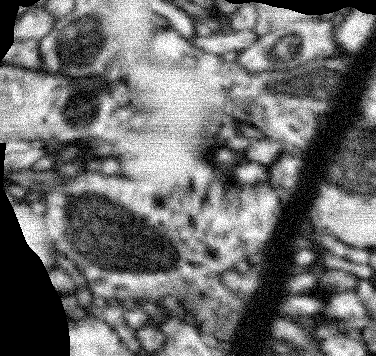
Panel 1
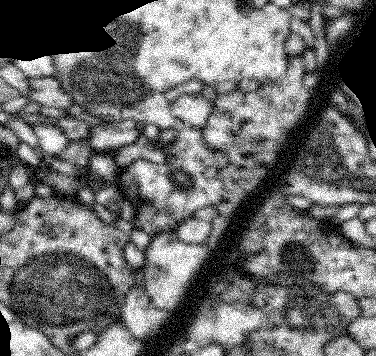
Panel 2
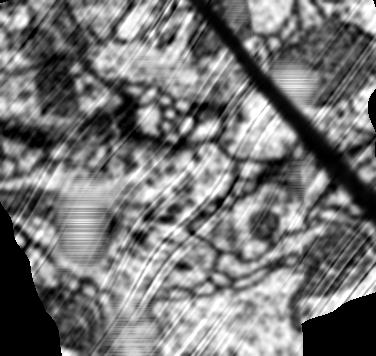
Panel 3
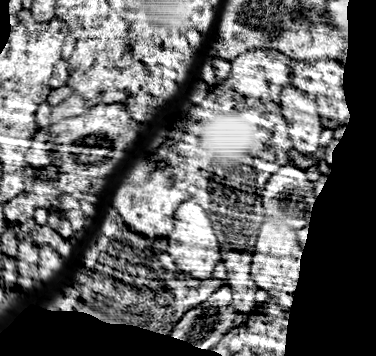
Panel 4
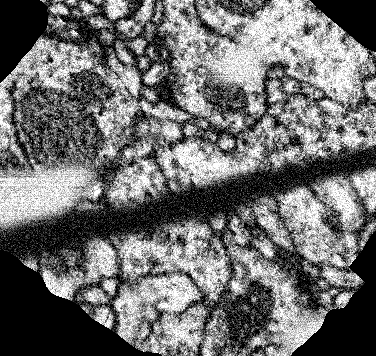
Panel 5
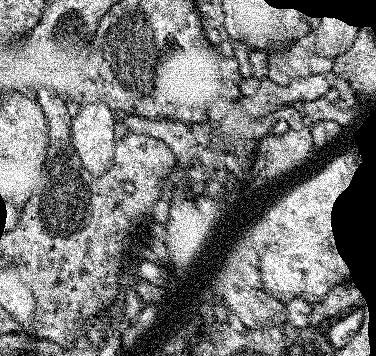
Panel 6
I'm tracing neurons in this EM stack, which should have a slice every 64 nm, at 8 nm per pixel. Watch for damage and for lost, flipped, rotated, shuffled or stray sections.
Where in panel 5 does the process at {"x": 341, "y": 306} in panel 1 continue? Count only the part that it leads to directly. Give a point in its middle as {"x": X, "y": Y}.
{"x": 114, "y": 7}

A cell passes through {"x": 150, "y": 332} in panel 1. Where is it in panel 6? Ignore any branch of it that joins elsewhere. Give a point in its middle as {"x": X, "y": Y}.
{"x": 299, "y": 312}

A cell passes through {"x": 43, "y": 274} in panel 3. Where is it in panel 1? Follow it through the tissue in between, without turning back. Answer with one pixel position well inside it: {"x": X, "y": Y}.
{"x": 57, "y": 280}

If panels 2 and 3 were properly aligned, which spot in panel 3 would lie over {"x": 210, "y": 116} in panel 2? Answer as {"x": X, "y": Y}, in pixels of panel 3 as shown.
{"x": 217, "y": 265}

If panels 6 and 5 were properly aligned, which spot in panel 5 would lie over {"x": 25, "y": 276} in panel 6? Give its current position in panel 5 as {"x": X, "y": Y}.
{"x": 164, "y": 270}

